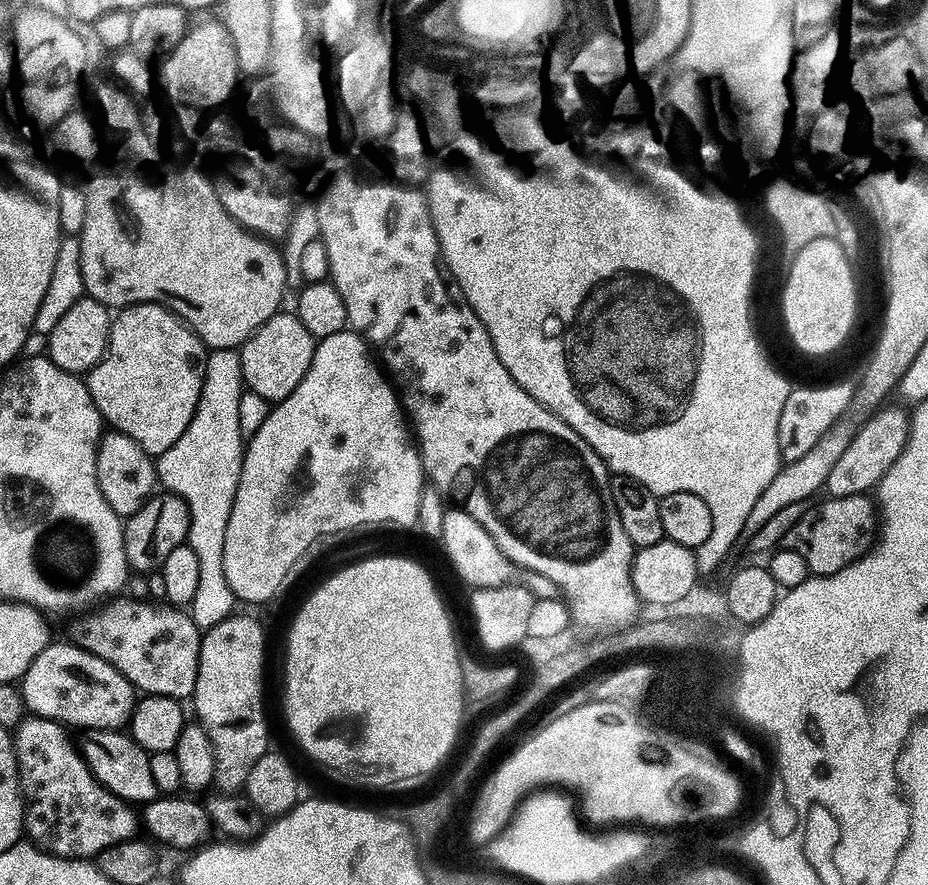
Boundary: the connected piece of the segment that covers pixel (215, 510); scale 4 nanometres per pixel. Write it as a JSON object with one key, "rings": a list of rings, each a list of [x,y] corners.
{"rings":[[[218,348],[207,353],[204,362],[204,381],[198,398],[198,406],[194,410],[194,418],[190,418],[190,426],[186,426],[186,434],[174,442],[170,450],[155,457],[157,481],[173,496],[180,496],[188,507],[188,547],[198,554],[198,591],[190,605],[190,615],[193,622],[201,630],[213,628],[218,622],[227,620],[237,607],[236,595],[230,590],[230,582],[226,582],[226,566],[224,551],[226,550],[226,526],[230,522],[230,510],[234,506],[234,498],[238,490],[238,482],[244,465],[244,450],[246,439],[242,431],[242,397],[246,389],[242,370],[240,369],[240,354],[235,348]]]}

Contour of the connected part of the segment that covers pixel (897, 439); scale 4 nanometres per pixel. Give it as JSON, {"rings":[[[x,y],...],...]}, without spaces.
{"rings":[[[879,408],[871,413],[873,416],[865,424],[861,423],[857,427],[850,446],[842,450],[842,458],[838,458],[838,462],[834,462],[834,467],[830,469],[830,478],[826,478],[824,483],[829,497],[871,493],[886,470],[890,470],[890,466],[894,466],[894,462],[902,454],[904,444],[908,441],[909,413],[904,413],[900,408]]]}

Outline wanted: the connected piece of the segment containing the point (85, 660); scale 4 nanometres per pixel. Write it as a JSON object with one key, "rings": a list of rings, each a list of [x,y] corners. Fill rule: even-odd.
{"rings":[[[71,642],[47,644],[30,662],[18,687],[31,715],[57,720],[72,730],[123,729],[131,721],[138,699],[136,688],[110,662]]]}

